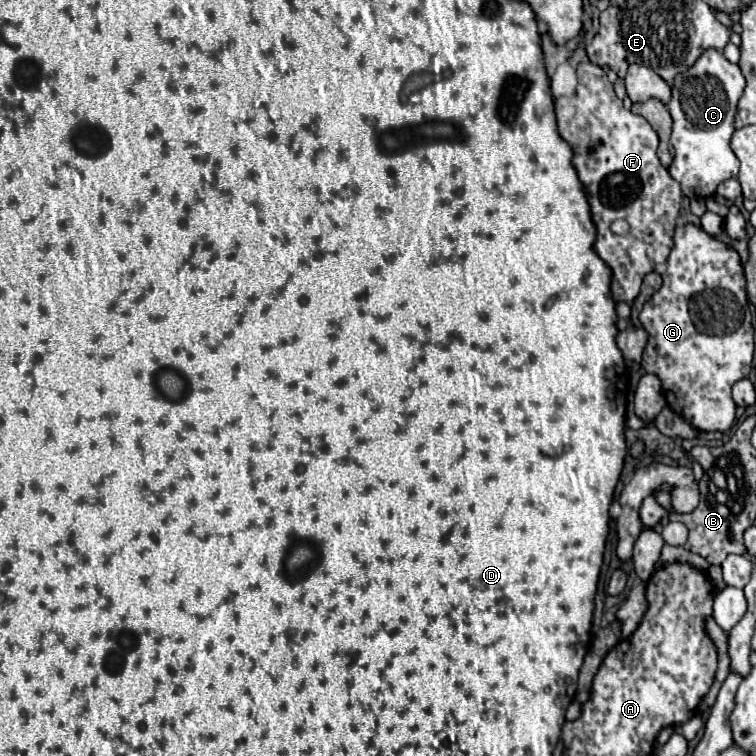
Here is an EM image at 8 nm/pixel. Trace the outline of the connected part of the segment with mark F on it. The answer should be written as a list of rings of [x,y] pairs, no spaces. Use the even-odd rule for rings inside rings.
[[[580,63],[576,69],[576,75],[578,75],[578,87],[574,95],[556,99],[558,133],[572,147],[572,153],[574,153],[572,165],[578,173],[578,179],[584,185],[584,195],[588,199],[592,221],[596,225],[594,251],[612,269],[612,283],[610,283],[612,297],[614,301],[632,303],[634,297],[640,293],[642,277],[654,271],[656,265],[664,265],[670,255],[674,227],[680,213],[680,203],[682,203],[682,193],[680,193],[680,185],[672,181],[670,173],[660,165],[656,157],[658,135],[654,133],[654,129],[648,125],[644,117],[638,117],[632,111],[624,109],[622,101],[616,97],[614,87],[608,81],[602,67],[594,63]],[[616,219],[628,221],[630,231],[626,235],[616,235],[610,231],[610,225]]]

